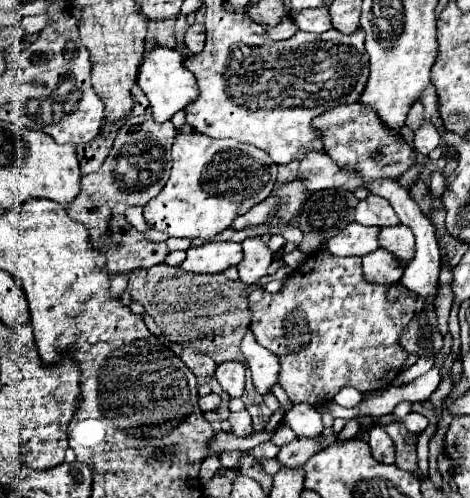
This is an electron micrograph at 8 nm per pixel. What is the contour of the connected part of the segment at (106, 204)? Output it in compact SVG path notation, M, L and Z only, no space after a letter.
M135 116L119 130L109 156L97 172L81 178L81 192L69 204L67 214L85 224L93 248L107 256L109 274L129 274L135 268L149 268L161 264L167 256L165 244L153 244L145 234L137 232L127 220L125 212L131 206L145 206L157 196L171 174L171 144L177 136L175 126L157 124L153 116Z

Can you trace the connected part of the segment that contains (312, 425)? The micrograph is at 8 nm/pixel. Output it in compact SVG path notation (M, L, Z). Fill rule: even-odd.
M295 404L287 414L285 414L285 422L291 426L291 430L297 436L305 436L305 438L317 438L323 432L323 422L321 422L321 414L309 406L309 404Z

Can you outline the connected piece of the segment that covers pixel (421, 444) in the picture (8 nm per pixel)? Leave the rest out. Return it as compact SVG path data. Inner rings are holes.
M429 425L425 431L421 433L417 440L417 456L418 466L423 471L425 477L428 477L428 457L429 457L429 442L435 434L436 426Z

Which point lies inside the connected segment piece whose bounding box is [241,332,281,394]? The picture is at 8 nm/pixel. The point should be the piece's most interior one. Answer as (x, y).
(264, 365)

